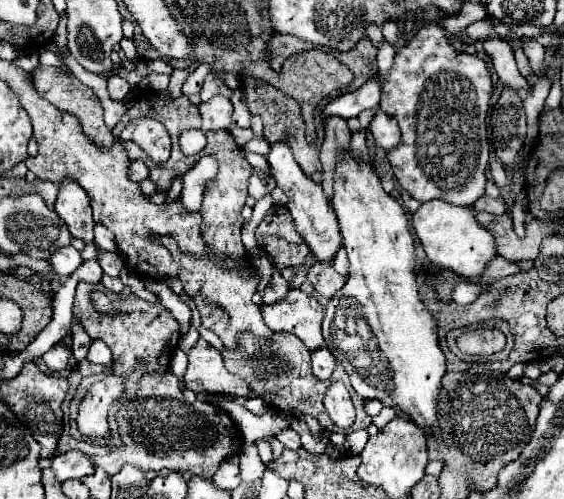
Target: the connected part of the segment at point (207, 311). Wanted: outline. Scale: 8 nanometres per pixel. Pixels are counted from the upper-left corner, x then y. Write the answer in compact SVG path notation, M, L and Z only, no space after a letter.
M150 235L149 239L162 243L170 250L170 254L180 254L178 256L180 270L190 274L190 276L180 276L180 280L184 284L184 290L198 306L200 316L202 316L202 326L212 330L214 334L218 334L218 338L224 342L224 348L236 350L238 336L242 332L250 332L250 334L262 336L262 338L272 338L274 336L274 332L262 320L262 306L252 302L252 294L256 292L258 280L242 280L240 274L228 272L222 266L216 266L216 264L208 262L208 260L182 256L182 252L178 250L178 245L170 236L157 238L154 235Z

